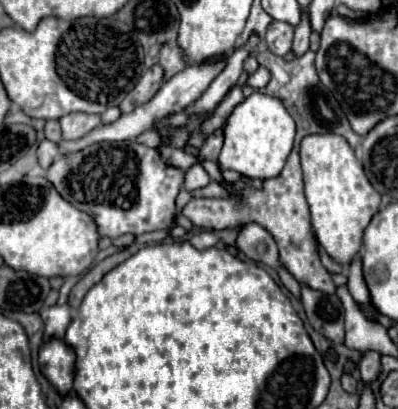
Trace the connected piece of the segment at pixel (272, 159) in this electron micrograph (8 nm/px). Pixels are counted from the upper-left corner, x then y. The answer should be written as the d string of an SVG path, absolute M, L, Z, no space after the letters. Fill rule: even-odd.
M251 94L227 118L225 144L219 154L221 170L235 170L249 178L269 180L281 174L295 142L295 122L285 106L271 96Z

